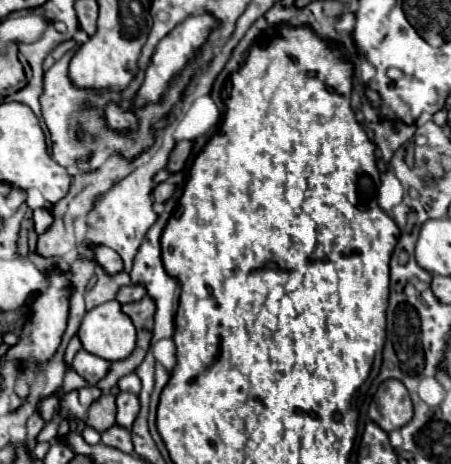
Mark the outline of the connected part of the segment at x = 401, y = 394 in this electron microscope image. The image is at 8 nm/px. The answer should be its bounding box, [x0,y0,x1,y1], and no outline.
[368,379,412,433]

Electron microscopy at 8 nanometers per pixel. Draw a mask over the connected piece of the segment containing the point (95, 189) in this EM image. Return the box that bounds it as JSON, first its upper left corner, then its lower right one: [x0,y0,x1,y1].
[38,155,132,259]

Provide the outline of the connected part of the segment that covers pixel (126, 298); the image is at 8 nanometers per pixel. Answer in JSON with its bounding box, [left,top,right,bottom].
[116,285,146,303]

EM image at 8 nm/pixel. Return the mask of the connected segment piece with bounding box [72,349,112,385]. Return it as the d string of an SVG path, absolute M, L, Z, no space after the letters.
M78 351L78 355L72 361L72 367L76 369L76 373L80 377L84 377L90 385L96 385L102 377L108 375L108 365L112 365L110 361L104 361L102 357L96 357L88 351Z

